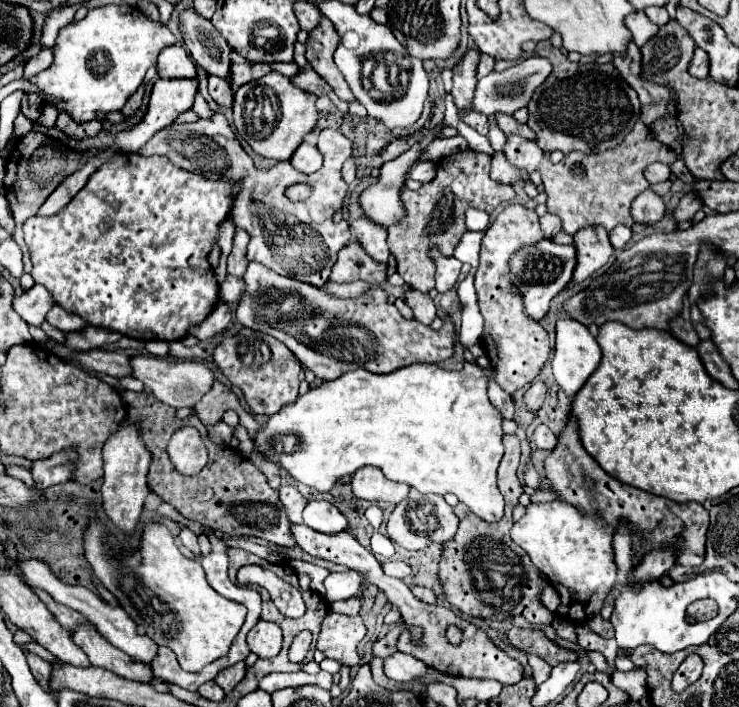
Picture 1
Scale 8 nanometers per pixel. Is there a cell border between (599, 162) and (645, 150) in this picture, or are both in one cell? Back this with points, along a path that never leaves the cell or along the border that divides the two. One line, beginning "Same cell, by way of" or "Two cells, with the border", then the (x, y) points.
Same cell, by way of (622, 158)

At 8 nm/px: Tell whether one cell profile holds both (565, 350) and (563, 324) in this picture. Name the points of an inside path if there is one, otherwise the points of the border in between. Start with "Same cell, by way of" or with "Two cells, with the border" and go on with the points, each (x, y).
Same cell, by way of (566, 337)

